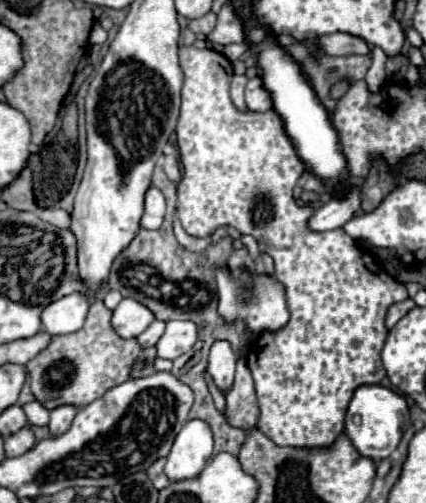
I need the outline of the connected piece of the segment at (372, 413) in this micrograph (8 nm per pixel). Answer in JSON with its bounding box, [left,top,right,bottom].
[344,385,410,461]

